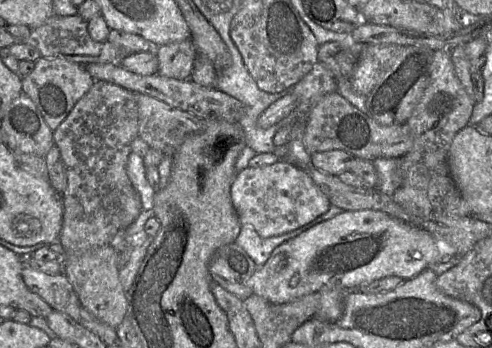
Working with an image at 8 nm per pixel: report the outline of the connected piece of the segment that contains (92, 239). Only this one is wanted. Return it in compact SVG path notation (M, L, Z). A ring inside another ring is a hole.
M95 81L92 88L73 107L62 124L54 130L53 141L66 168L67 188L62 194L63 225L59 242L65 256L114 245L124 231L124 212L128 199L136 193L126 171L132 141L138 137L139 116L136 93L120 86Z

